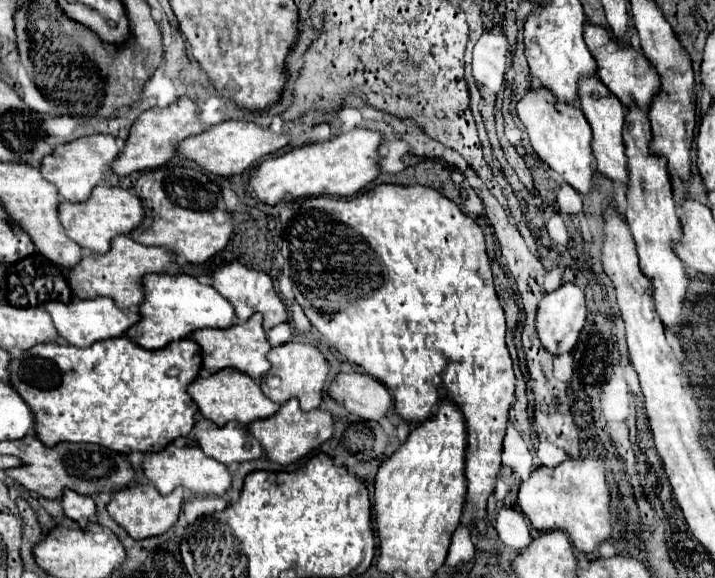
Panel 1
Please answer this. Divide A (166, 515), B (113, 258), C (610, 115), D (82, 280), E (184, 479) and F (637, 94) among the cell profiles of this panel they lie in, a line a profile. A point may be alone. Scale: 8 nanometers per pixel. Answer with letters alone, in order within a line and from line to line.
A
B D
C
E
F

